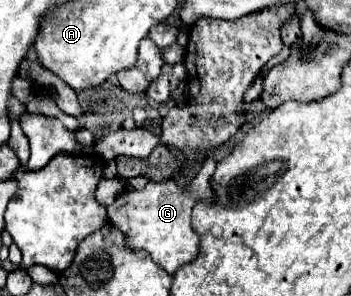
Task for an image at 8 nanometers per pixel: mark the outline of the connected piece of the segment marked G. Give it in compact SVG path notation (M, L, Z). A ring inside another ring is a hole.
M207 157L203 169L193 179L191 189L183 191L173 179L163 183L147 183L141 191L125 191L107 207L107 217L125 235L125 245L131 251L147 251L151 259L173 275L181 265L191 263L199 255L199 235L191 229L191 209L199 199L209 199L209 179L215 171L217 159ZM205 175L205 177L203 177Z

